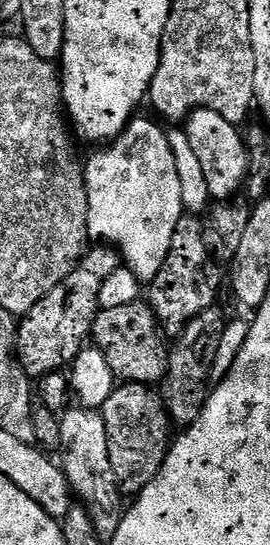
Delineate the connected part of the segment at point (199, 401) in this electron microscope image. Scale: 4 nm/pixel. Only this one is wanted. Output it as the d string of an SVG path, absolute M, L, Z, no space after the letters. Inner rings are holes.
M214 305L211 309L197 314L184 327L183 333L176 338L175 346L170 350L168 371L159 390L170 420L176 426L178 424L178 428L184 429L193 424L205 408L211 390L212 365L218 356L219 344L228 322L228 316L225 316L220 306Z

